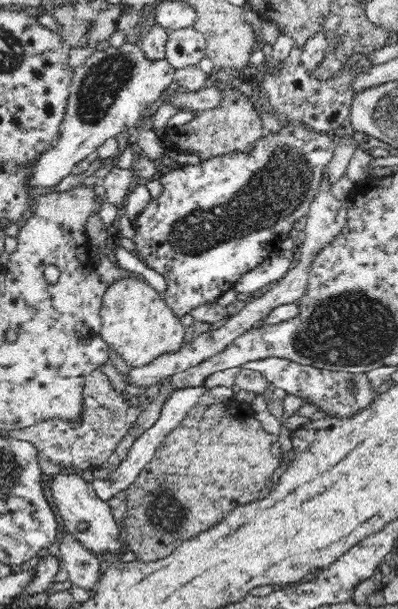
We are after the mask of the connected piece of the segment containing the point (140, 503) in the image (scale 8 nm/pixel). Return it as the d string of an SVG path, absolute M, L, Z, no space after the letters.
M218 402L212 406L196 405L159 443L151 462L125 490L127 515L123 538L127 548L124 549L134 552L137 560L151 562L165 558L183 541L219 524L237 506L253 502L283 461L277 435L264 431L254 415L241 414L241 410L235 414L231 408L223 407L225 404Z

